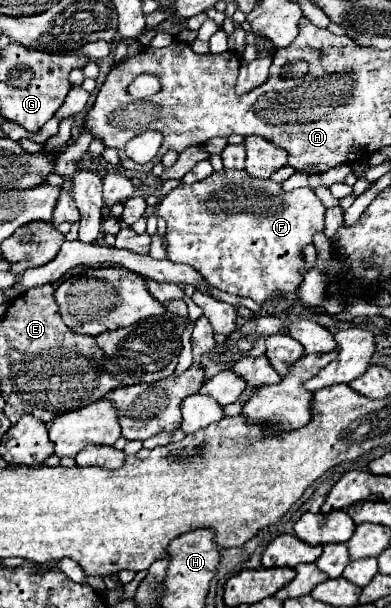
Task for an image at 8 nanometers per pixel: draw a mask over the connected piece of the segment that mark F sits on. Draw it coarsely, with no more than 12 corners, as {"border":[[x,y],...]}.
{"border":[[226,190],[160,200],[168,258],[262,306],[292,294],[324,232],[314,190]]}

